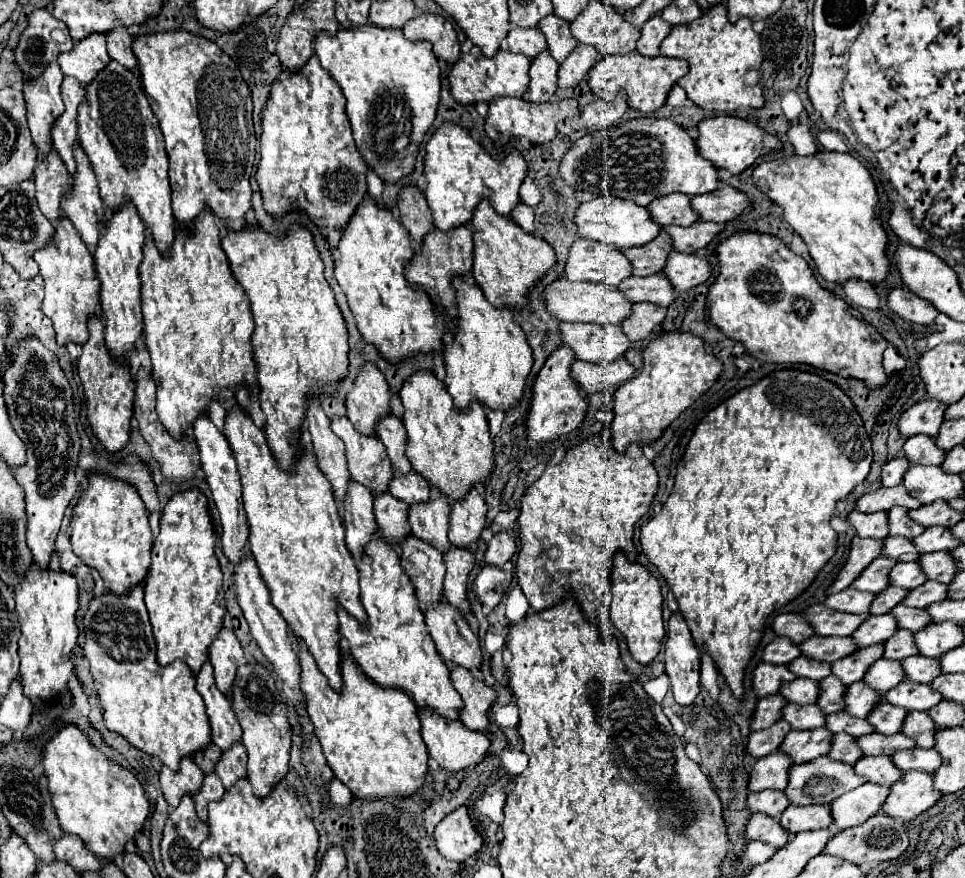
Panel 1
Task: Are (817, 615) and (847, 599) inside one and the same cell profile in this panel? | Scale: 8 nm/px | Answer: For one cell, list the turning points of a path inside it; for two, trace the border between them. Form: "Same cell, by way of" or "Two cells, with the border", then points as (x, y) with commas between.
Two cells, with the border (823, 604), (826, 605), (828, 608), (831, 608), (832, 610), (847, 612), (850, 614), (865, 614), (870, 611)

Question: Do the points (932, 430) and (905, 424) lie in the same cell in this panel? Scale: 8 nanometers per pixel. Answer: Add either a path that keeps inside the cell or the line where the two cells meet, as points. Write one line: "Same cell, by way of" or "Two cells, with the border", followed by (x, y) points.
Same cell, by way of (919, 427)

